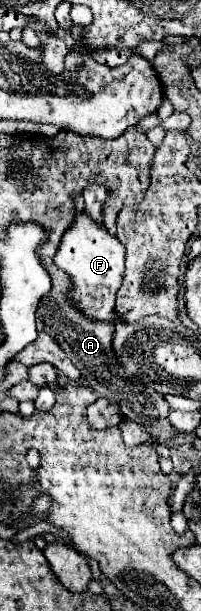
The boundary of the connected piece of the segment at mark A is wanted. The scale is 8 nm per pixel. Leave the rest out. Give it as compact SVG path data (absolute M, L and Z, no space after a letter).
M41 259L41 265L51 275L53 287L47 295L43 295L43 299L39 303L37 331L45 331L63 347L63 351L69 355L73 365L81 371L83 383L87 387L91 387L97 393L97 397L105 397L105 399L117 403L121 413L127 419L141 423L157 443L167 445L175 435L175 429L167 421L169 403L155 389L139 383L139 379L135 379L135 375L127 375L123 363L119 363L119 359L111 347L113 335L115 335L115 325L113 323L95 323L95 319L87 319L85 315L79 315L79 311L75 311L75 305L71 303L71 299L67 299L67 291L71 291L71 279L67 279L65 271L59 271L59 267L55 267L55 263L47 261L47 259Z

